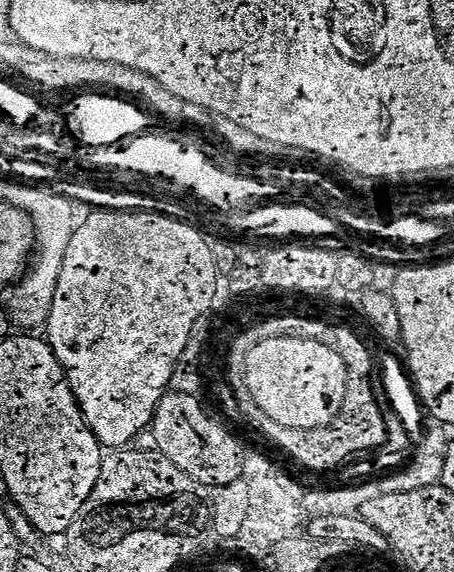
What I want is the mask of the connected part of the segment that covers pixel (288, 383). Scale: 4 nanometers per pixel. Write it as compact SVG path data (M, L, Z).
M274 339L258 344L248 358L247 384L258 404L284 428L293 430L320 430L328 428L336 420L340 408L344 408L344 392L348 388L346 365L335 348L325 347L314 340Z

